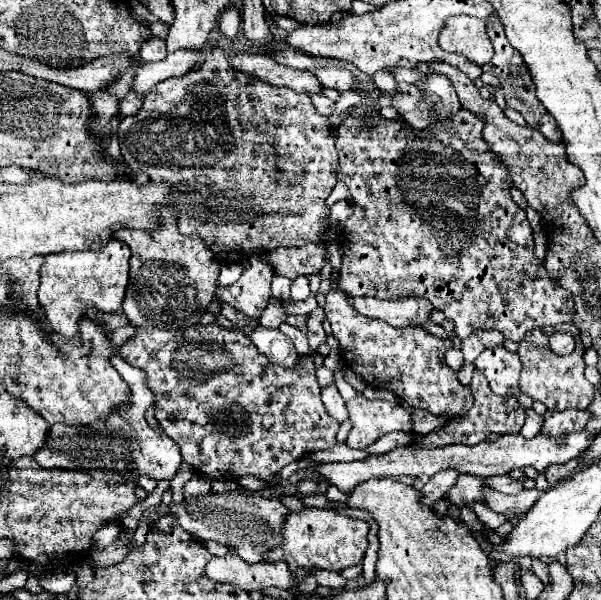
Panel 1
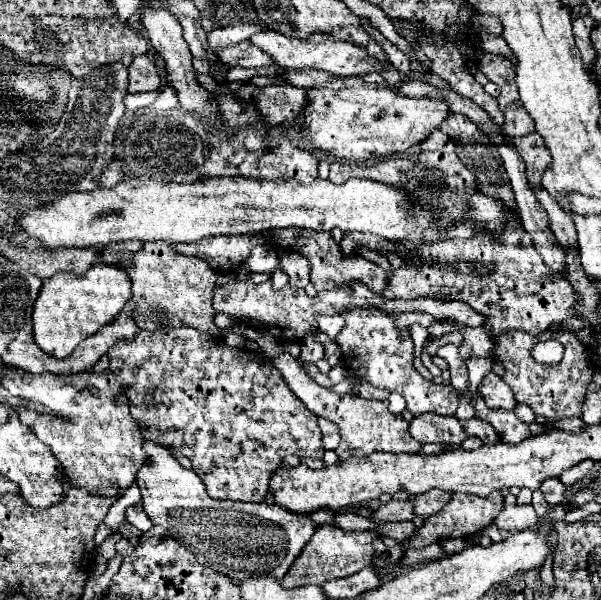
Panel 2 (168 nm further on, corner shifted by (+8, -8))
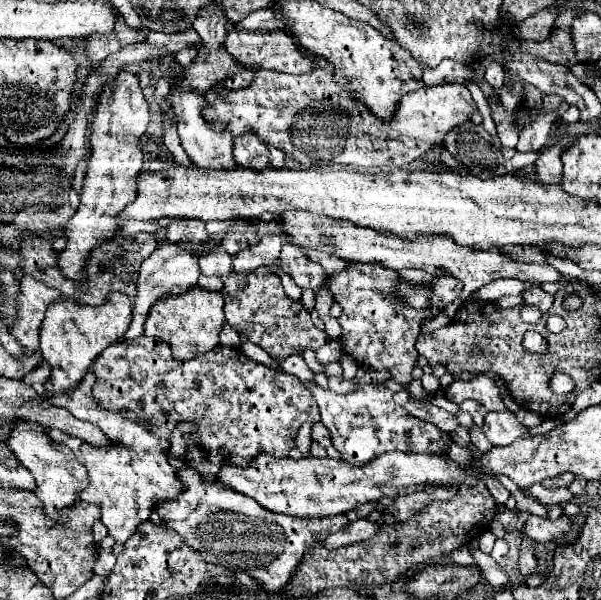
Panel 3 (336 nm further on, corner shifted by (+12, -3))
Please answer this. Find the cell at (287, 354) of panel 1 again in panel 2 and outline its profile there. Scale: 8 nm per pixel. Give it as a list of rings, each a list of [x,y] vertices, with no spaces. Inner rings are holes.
[[[288,352],[274,358],[274,366],[282,372],[286,384],[292,388],[292,392],[306,404],[310,412],[314,412],[320,418],[326,418],[334,422],[340,430],[340,444],[334,450],[340,460],[348,460],[352,456],[366,458],[372,452],[410,452],[416,454],[422,450],[422,444],[418,444],[410,432],[408,422],[400,414],[392,414],[388,410],[388,400],[366,400],[356,394],[336,394],[334,390],[322,388],[312,380],[308,372],[300,366],[296,358],[292,358]]]

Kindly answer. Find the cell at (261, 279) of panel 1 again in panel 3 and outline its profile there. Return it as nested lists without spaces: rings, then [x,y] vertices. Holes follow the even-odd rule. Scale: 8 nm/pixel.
[[[260,267],[248,275],[232,271],[224,279],[225,319],[248,341],[260,345],[272,359],[284,359],[304,349],[318,349],[326,343],[326,331],[314,325],[310,311],[304,309],[302,301],[292,301],[278,279],[268,267]]]

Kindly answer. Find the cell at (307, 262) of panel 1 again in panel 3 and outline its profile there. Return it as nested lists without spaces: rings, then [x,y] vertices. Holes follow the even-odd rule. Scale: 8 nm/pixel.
[[[284,245],[280,253],[280,267],[302,289],[316,289],[326,281],[326,273],[318,263],[308,259],[296,245]]]

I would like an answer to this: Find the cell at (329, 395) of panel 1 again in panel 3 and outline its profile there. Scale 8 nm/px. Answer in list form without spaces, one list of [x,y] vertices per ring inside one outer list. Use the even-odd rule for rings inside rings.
[[[314,423],[312,427],[312,439],[316,439],[322,447],[330,447],[332,441],[330,441],[330,431],[324,427],[324,423]]]

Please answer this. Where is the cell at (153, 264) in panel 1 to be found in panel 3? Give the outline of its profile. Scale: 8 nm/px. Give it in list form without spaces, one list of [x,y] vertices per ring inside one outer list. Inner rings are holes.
[[[194,285],[192,291],[184,291],[184,295],[166,295],[158,299],[144,325],[144,335],[160,337],[162,341],[172,345],[172,353],[178,359],[192,359],[198,353],[210,351],[218,345],[218,333],[224,325],[224,311],[222,311],[222,295],[200,289]]]

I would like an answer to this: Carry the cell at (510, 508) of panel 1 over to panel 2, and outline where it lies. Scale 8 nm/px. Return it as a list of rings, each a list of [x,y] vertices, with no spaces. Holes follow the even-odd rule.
[[[524,504],[504,506],[500,516],[494,520],[494,524],[504,532],[522,532],[528,528],[536,528],[538,516],[532,506],[524,506]]]

